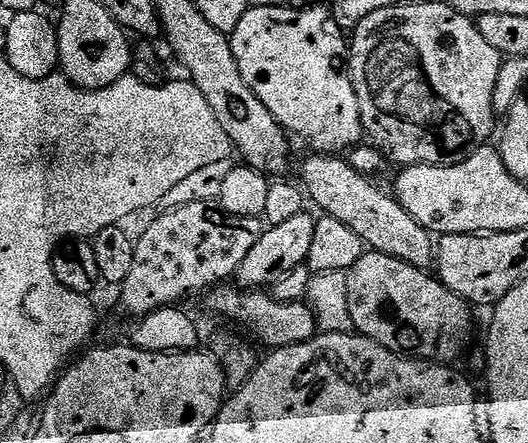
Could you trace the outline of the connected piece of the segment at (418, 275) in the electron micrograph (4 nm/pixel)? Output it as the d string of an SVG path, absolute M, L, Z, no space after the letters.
M364 252L361 260L347 271L347 293L345 295L345 314L358 333L372 338L377 344L389 348L394 354L410 356L440 364L455 364L455 361L466 352L475 338L475 318L473 307L457 292L449 292L438 277L426 270L409 266L399 258L388 254Z

